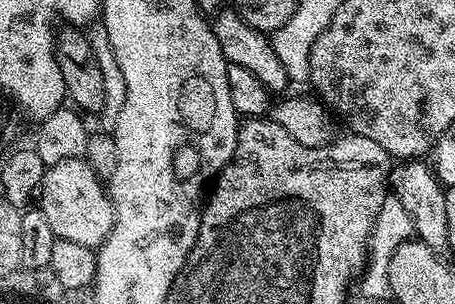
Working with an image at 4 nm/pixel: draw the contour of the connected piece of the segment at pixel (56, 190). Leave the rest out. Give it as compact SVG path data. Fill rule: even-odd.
M81 157L60 159L60 163L47 165L36 201L44 211L55 237L81 243L89 249L97 250L98 246L103 245L114 226L114 205L110 202L107 186Z

